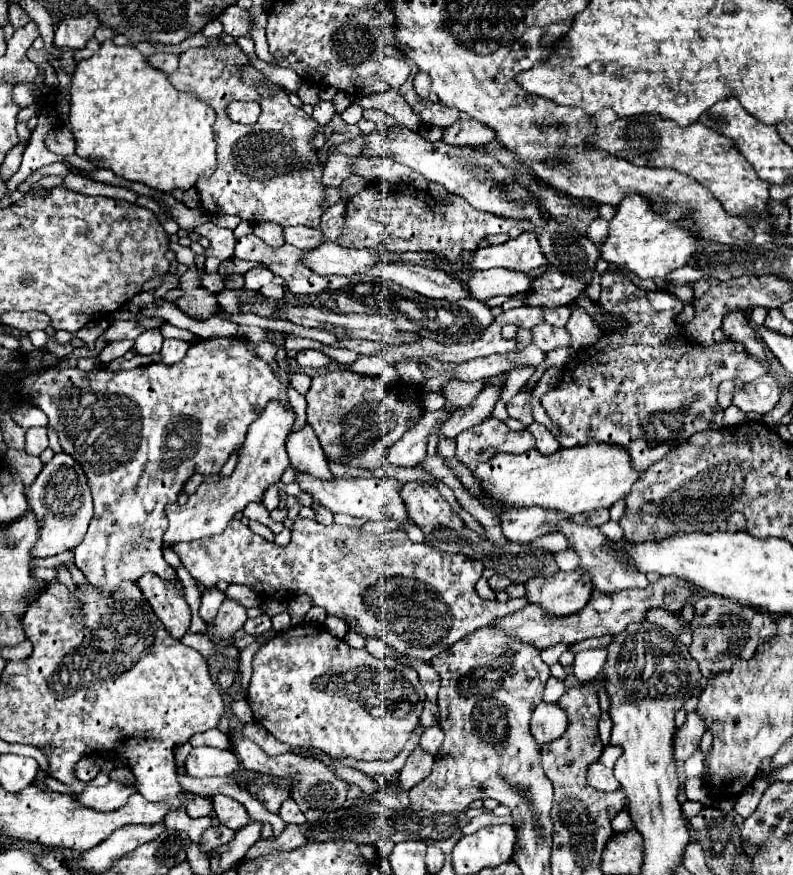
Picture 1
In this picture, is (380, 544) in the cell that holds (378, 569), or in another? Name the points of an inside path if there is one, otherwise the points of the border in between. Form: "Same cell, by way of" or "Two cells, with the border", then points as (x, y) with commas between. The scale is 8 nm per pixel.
Same cell, by way of (383, 556)

